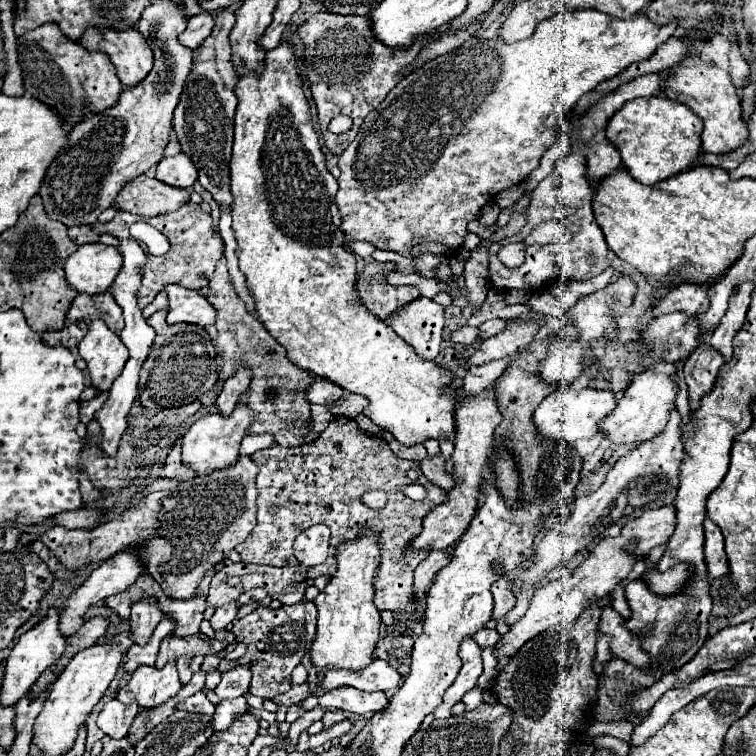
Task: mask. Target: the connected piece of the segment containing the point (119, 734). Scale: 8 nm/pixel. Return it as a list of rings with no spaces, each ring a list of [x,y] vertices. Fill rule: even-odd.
[[[111,698],[105,702],[103,710],[99,712],[97,726],[111,738],[123,738],[137,714],[139,714],[139,706],[135,702],[125,706],[117,698]]]

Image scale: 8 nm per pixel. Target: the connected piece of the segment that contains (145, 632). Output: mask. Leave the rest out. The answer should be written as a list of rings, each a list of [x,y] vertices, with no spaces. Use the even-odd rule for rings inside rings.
[[[155,596],[141,598],[139,602],[135,602],[131,606],[131,632],[135,632],[135,642],[145,644],[161,618],[163,614],[159,612]]]

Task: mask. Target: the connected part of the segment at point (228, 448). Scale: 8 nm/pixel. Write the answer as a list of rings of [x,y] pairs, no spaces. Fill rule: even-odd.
[[[237,402],[235,410],[229,416],[223,416],[219,412],[199,416],[183,436],[183,462],[189,464],[197,474],[209,474],[211,470],[219,470],[229,464],[235,464],[239,456],[239,442],[249,432],[253,418],[255,412],[243,402]]]

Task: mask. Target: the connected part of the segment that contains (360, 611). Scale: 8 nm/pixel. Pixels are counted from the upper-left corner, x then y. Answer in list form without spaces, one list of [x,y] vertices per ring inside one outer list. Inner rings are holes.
[[[363,528],[353,540],[337,546],[337,572],[331,582],[315,598],[317,604],[317,638],[311,646],[311,660],[317,668],[351,668],[359,670],[371,664],[371,654],[381,634],[381,616],[373,602],[375,578],[381,564],[381,534],[373,528]]]

